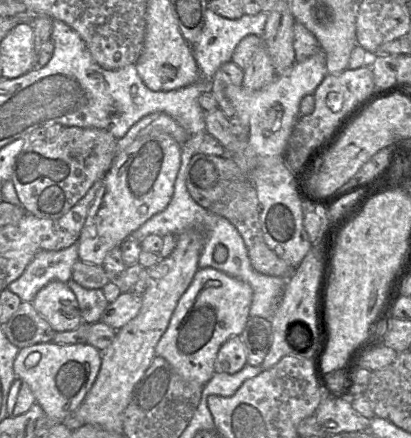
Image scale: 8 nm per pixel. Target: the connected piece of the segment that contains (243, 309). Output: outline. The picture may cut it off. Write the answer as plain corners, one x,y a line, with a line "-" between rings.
208,267
198,269
194,279
180,298
169,326
156,346
156,356
166,359
176,372
188,381
205,385
214,375
214,363
220,347
231,337
243,332
250,317
253,289
245,281

